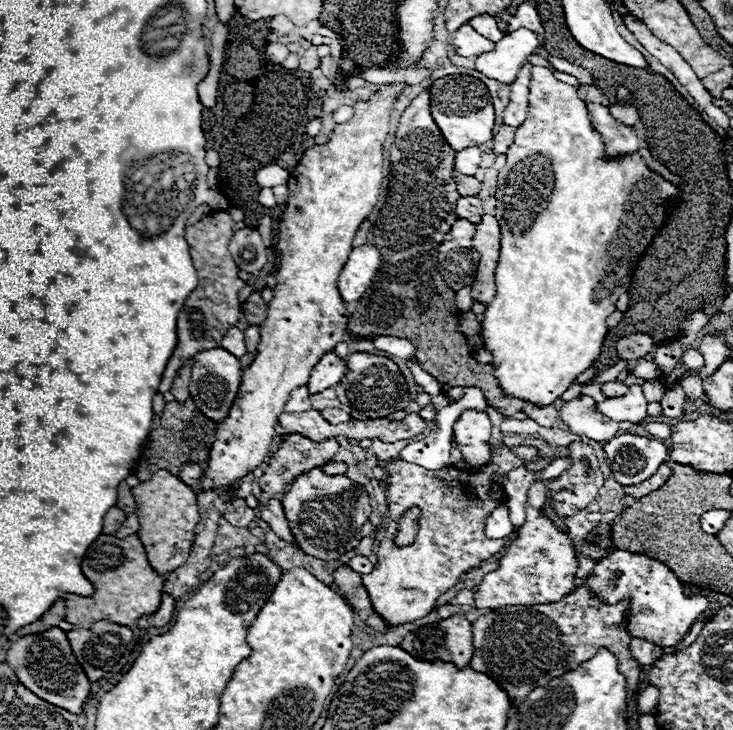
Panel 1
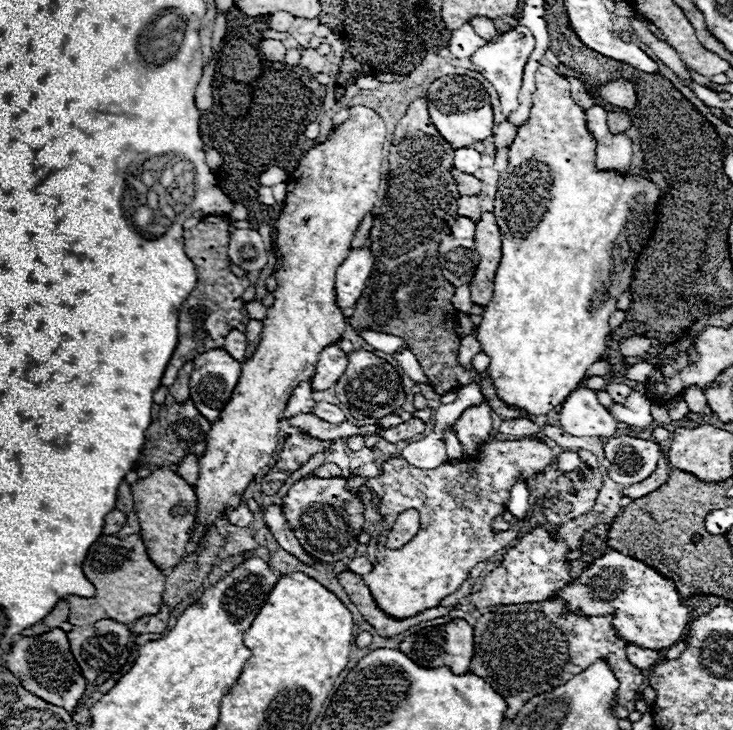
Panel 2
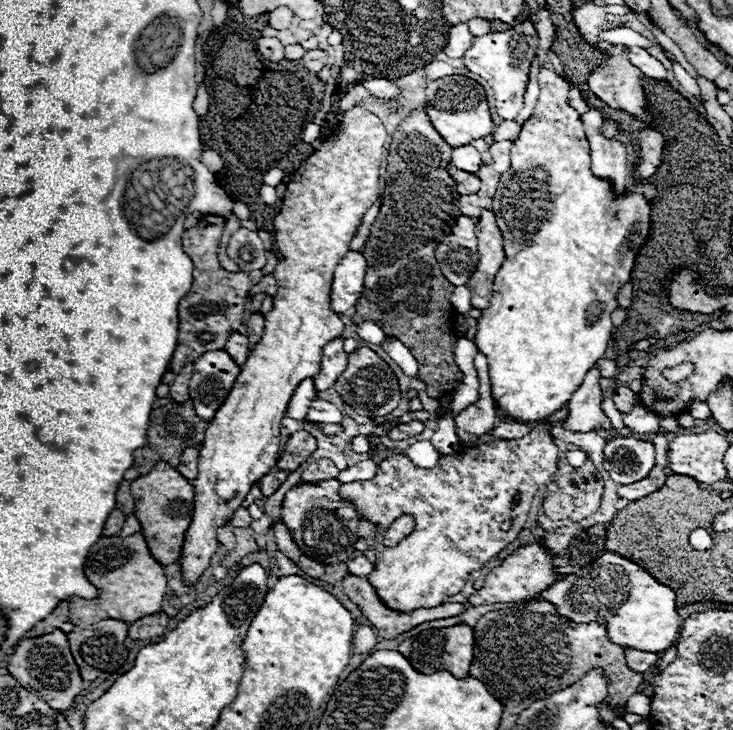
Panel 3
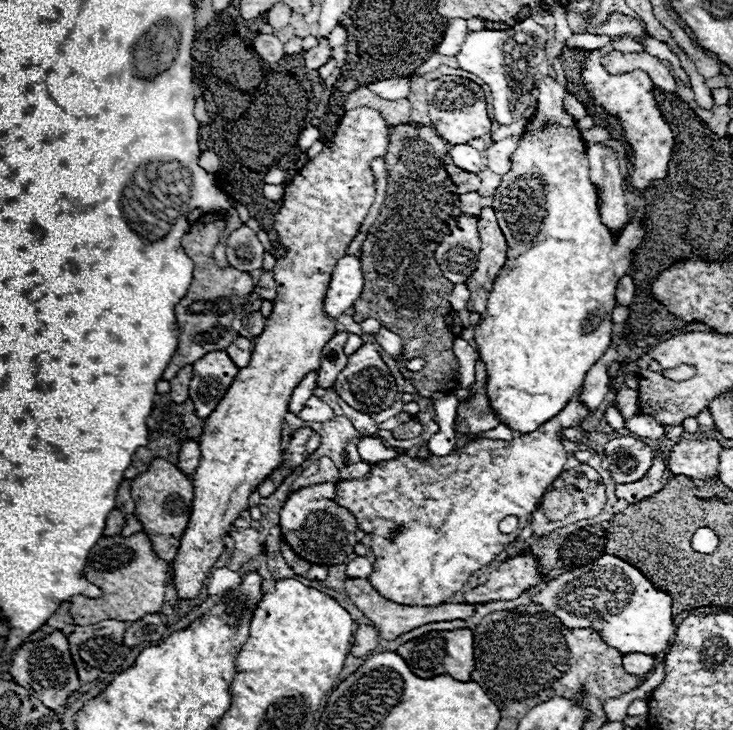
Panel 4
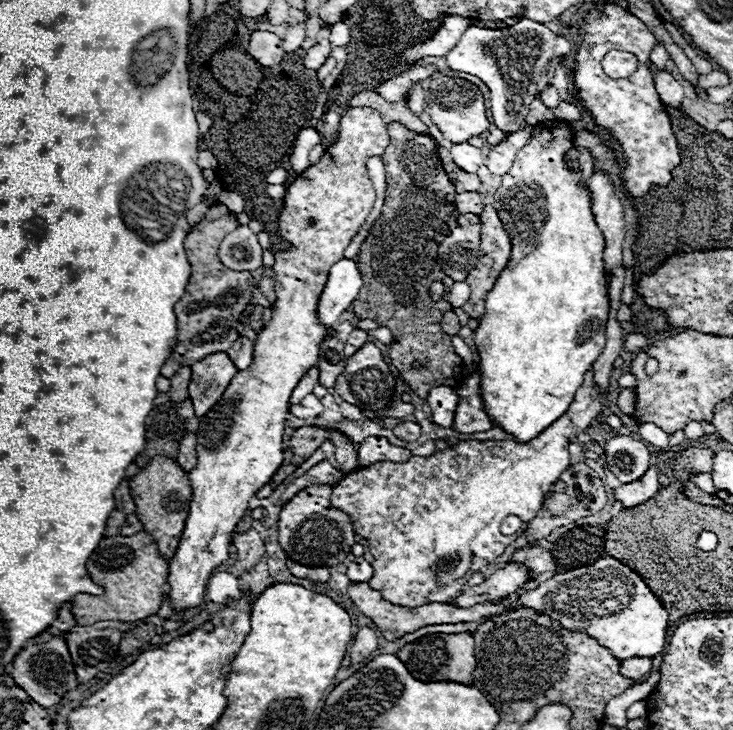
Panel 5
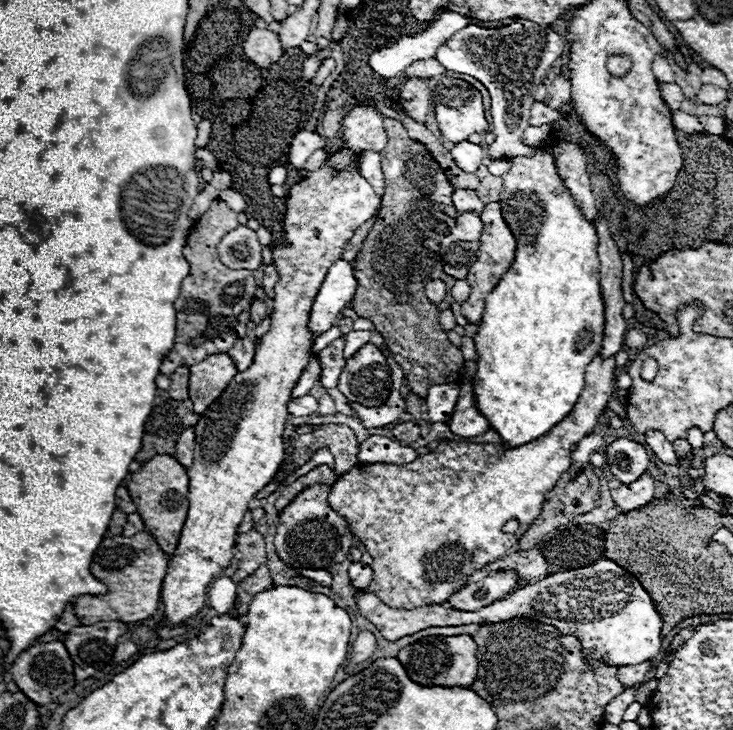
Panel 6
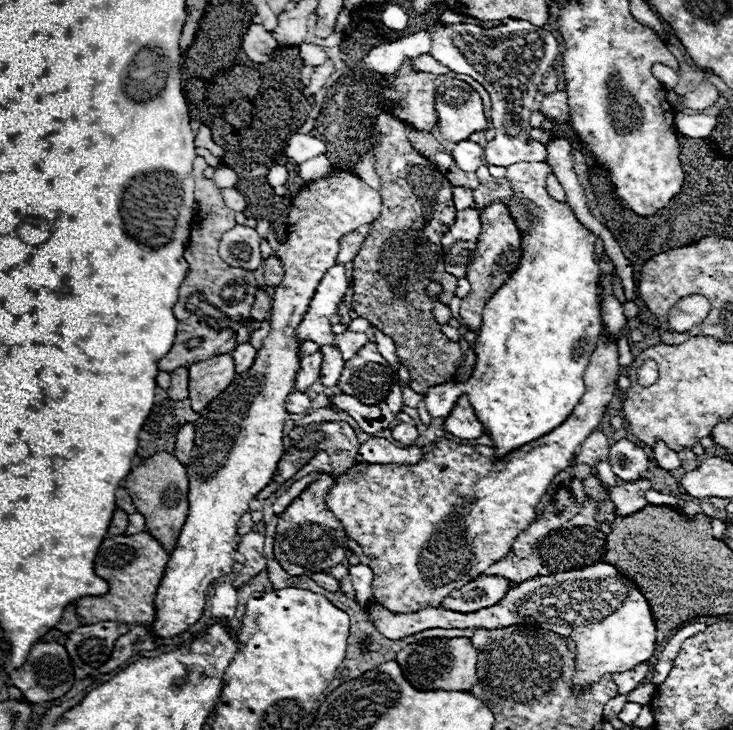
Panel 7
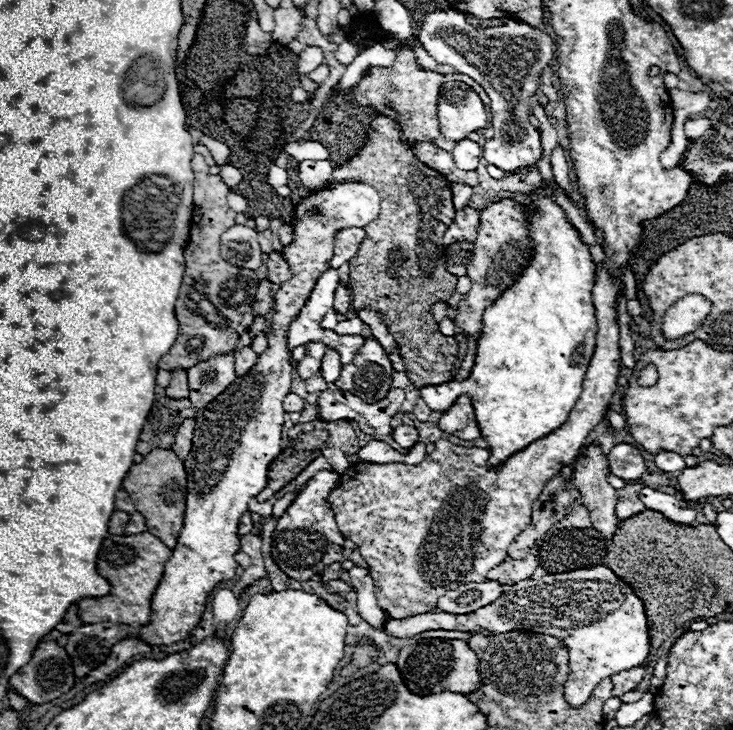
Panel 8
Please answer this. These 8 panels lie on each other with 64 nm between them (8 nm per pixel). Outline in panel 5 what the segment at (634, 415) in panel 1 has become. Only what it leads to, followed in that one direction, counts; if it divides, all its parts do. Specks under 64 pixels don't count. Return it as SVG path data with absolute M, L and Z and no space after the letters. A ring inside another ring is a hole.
M642 422L642 424L638 424L638 434L642 440L652 444L654 448L668 452L668 434L662 428L654 426L652 422Z

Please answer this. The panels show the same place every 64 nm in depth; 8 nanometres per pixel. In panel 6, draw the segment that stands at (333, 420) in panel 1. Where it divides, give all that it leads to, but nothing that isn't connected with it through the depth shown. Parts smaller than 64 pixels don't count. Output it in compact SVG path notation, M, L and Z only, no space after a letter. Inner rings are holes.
M306 394L304 398L296 398L296 400L290 400L288 402L288 410L290 414L294 416L310 416L318 410L318 400L310 394Z

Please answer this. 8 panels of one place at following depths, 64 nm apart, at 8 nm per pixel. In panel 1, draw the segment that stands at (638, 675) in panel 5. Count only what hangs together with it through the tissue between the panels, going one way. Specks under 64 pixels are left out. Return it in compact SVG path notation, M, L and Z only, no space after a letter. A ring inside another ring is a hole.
M632 638L630 650L632 650L632 656L640 664L654 664L664 654L660 646L656 646L656 644L648 642L648 640L642 640L642 638Z

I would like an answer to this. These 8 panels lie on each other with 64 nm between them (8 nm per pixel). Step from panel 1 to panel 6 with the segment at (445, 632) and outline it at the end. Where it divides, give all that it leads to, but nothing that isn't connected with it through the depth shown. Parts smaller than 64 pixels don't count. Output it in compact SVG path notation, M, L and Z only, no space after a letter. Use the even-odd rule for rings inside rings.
M426 636L414 644L408 644L398 652L398 660L402 662L408 676L422 686L466 686L470 688L476 678L476 642L472 636Z

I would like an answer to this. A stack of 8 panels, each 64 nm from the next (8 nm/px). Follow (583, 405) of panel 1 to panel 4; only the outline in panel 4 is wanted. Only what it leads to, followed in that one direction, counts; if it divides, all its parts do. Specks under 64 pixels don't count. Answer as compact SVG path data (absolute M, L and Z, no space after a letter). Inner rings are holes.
M610 346L606 350L606 354L588 370L584 384L582 384L582 394L580 394L580 402L590 410L590 414L594 414L598 410L598 406L604 402L604 396L608 394L608 372L606 368L616 360L618 352L614 346Z

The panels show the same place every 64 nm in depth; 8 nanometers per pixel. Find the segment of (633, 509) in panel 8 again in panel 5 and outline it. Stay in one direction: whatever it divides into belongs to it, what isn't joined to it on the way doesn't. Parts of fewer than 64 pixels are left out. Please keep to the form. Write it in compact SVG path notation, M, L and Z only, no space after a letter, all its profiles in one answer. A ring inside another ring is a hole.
M650 466L648 472L638 478L636 482L630 484L622 484L614 490L614 498L620 500L624 504L624 508L628 506L638 506L640 502L646 502L648 498L652 498L658 490L660 490L660 482L658 482L658 466Z

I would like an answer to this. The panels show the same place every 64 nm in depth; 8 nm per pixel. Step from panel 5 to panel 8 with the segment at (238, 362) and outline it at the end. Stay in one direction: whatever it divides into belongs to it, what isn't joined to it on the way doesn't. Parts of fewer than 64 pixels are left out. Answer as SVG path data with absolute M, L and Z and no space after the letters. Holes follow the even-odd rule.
M244 346L242 350L234 352L234 364L236 364L236 374L242 376L246 374L254 364L256 364L256 352L250 346Z

